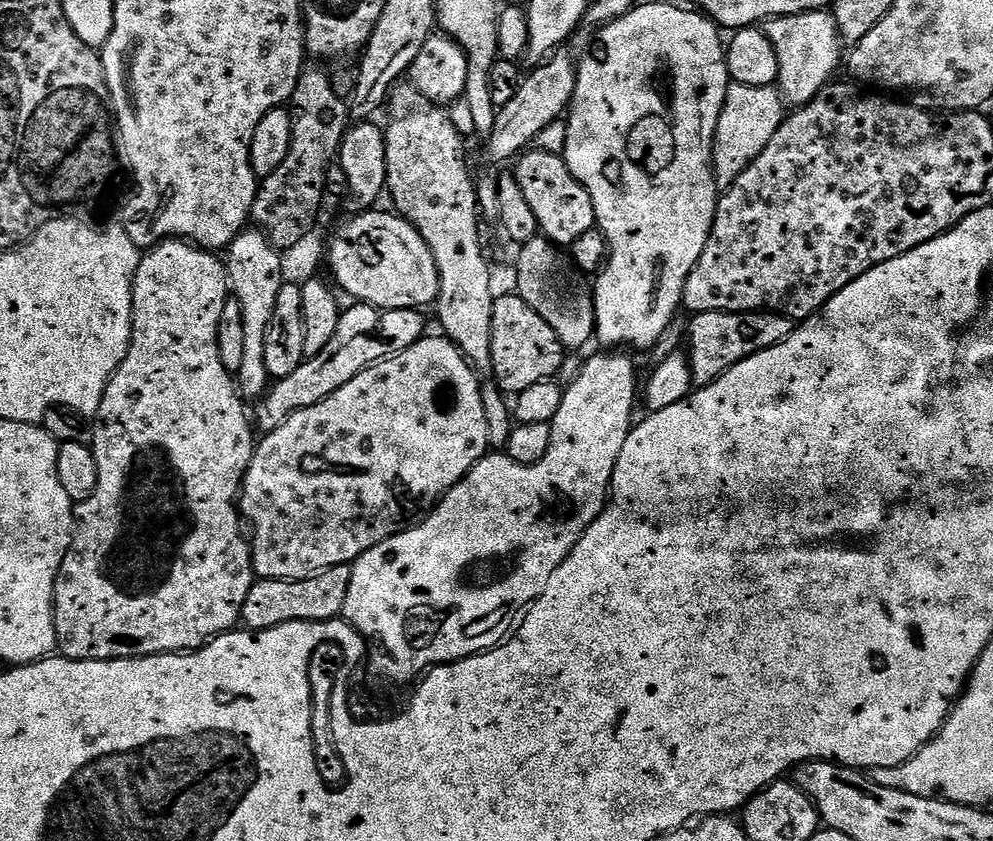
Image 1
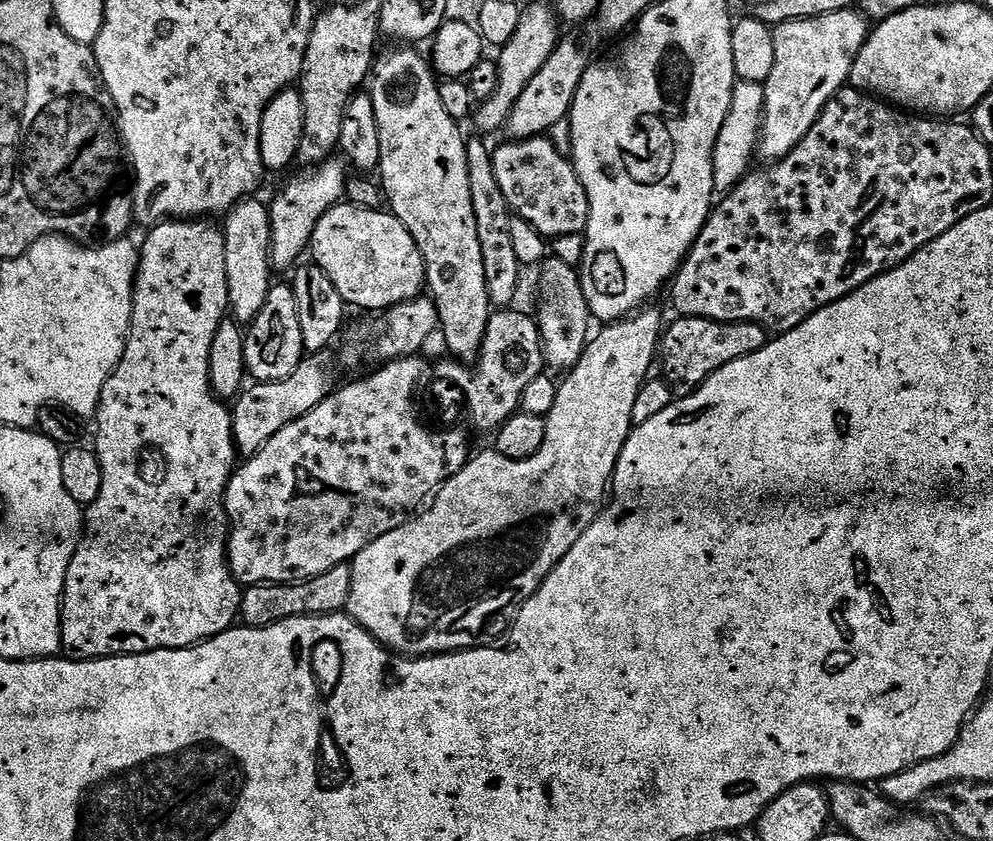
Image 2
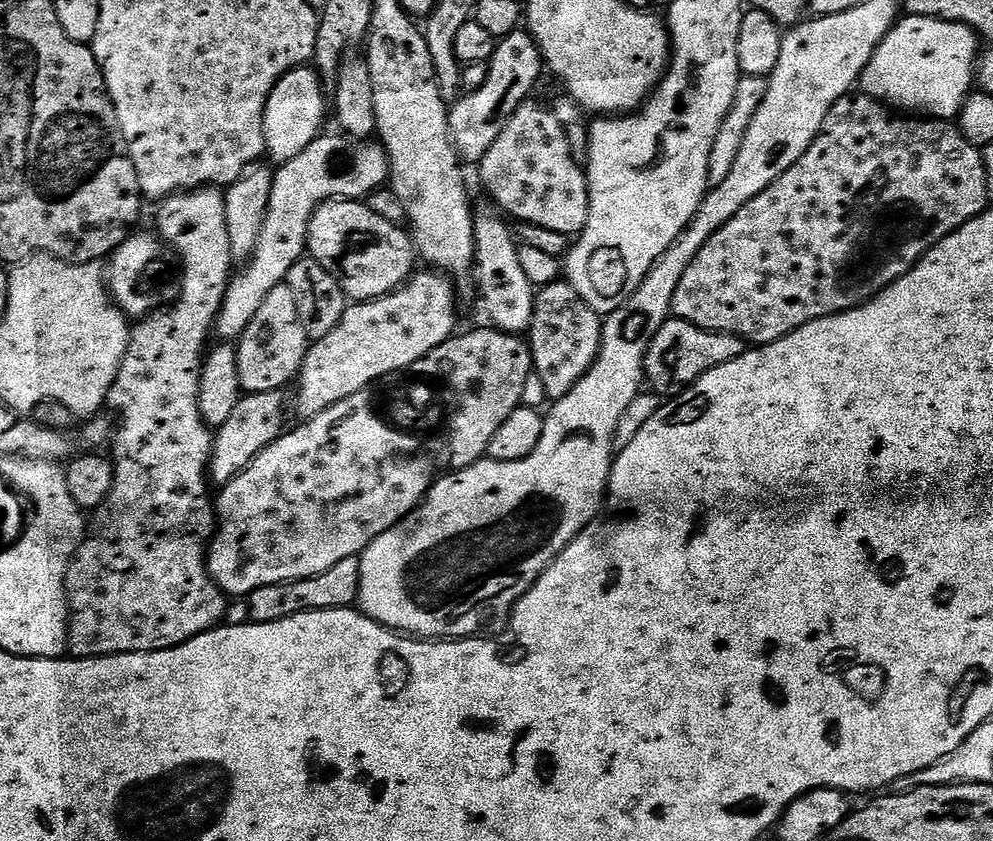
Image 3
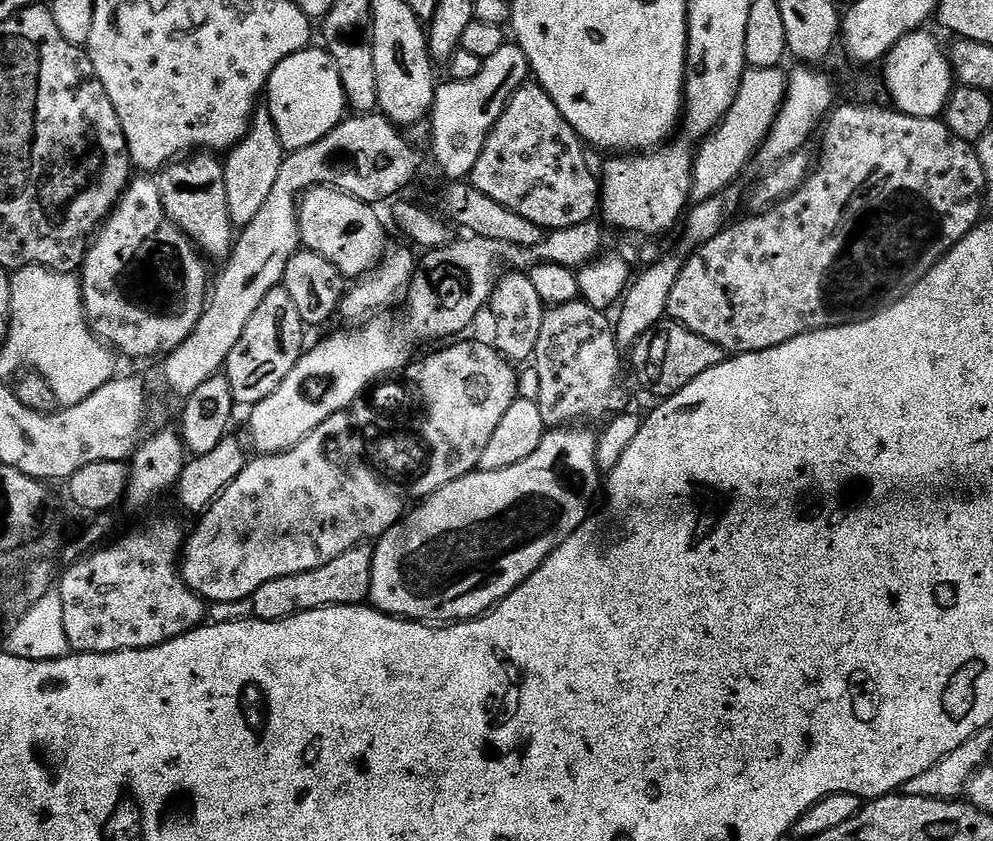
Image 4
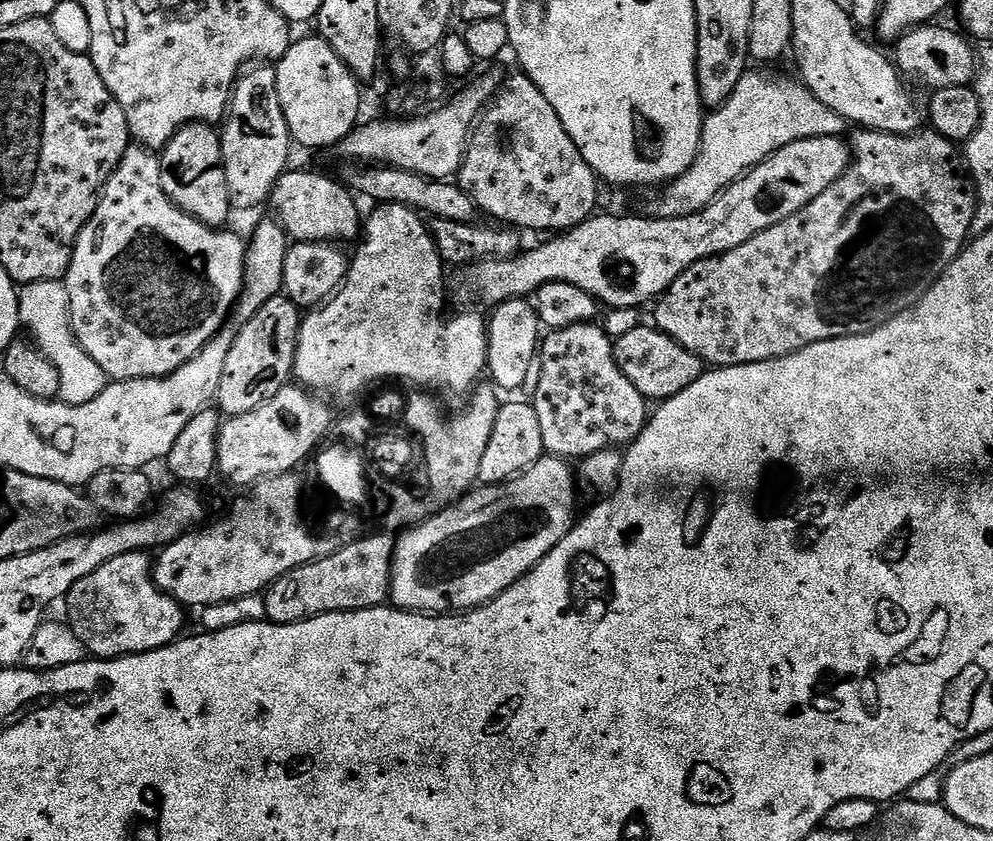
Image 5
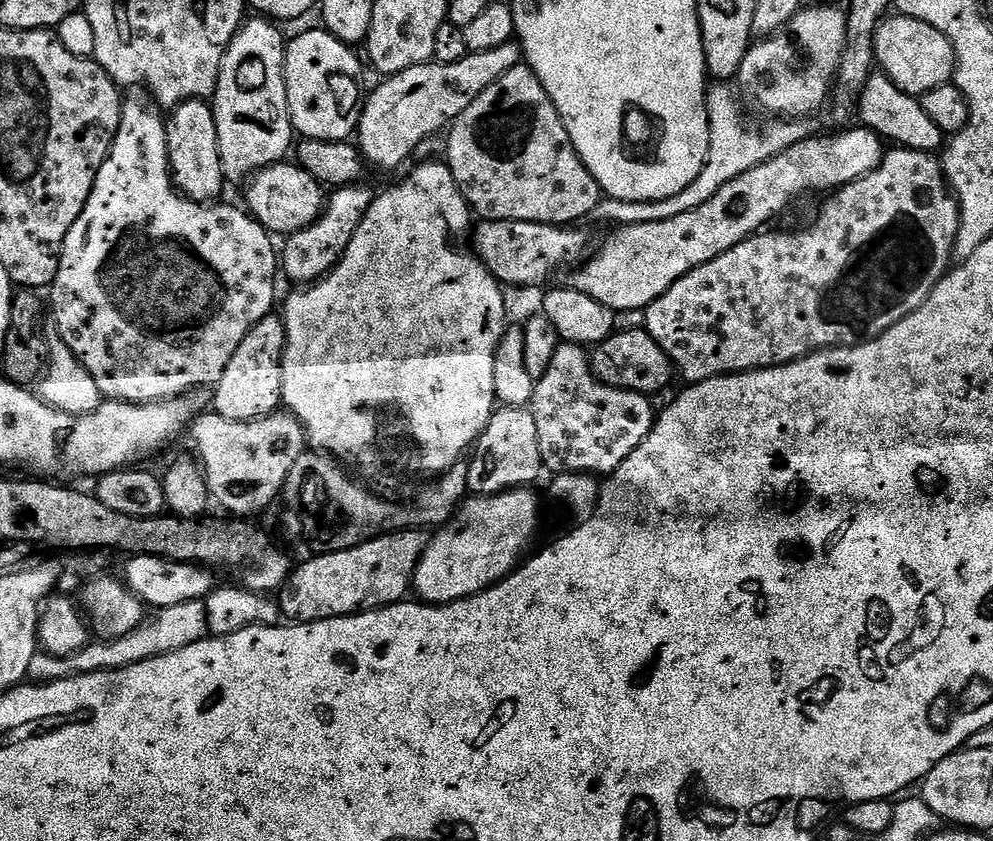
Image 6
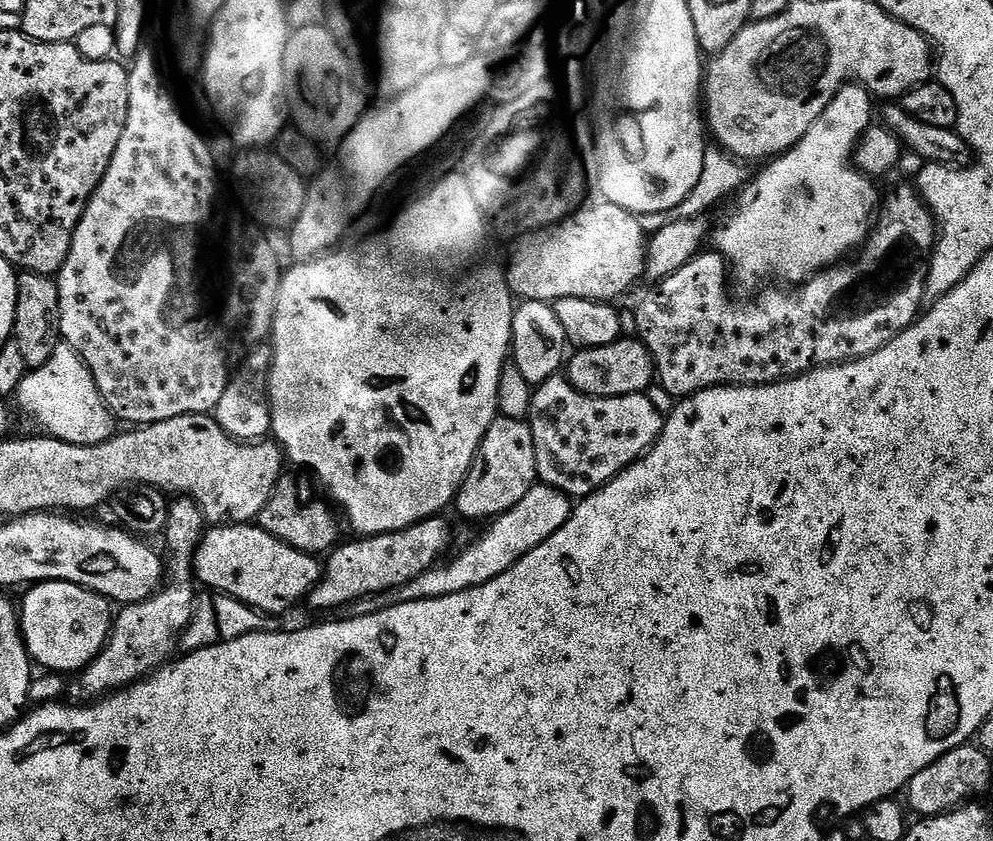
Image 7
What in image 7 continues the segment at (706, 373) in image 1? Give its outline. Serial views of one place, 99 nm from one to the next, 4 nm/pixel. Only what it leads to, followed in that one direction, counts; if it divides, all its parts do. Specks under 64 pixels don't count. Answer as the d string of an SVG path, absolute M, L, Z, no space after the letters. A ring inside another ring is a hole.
M621 338L610 346L581 348L573 353L566 364L566 378L587 396L629 396L635 392L644 394L657 379L656 364L652 361L650 350L639 338Z

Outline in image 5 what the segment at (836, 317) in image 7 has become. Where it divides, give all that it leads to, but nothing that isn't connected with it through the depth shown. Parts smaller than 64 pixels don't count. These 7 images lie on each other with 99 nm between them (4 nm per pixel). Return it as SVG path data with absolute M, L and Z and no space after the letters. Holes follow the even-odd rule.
M860 128L853 131L851 136L852 162L842 174L842 178L838 178L838 182L822 190L822 194L818 194L814 202L802 206L798 214L778 222L778 226L770 226L762 230L762 234L754 234L750 242L742 242L742 246L734 246L734 250L726 250L726 254L718 254L694 262L694 266L690 266L690 270L683 272L669 286L662 299L655 305L657 306L655 327L674 338L686 350L693 352L698 359L704 361L705 365L729 368L739 364L766 362L789 356L799 348L805 348L814 342L843 336L861 336L882 327L887 320L893 320L907 308L913 308L966 247L966 241L972 232L972 219L976 213L974 185L966 175L966 164L961 153L960 156L956 153L957 145L937 132L921 130L911 132L908 136L899 136L889 132L874 132L870 128Z

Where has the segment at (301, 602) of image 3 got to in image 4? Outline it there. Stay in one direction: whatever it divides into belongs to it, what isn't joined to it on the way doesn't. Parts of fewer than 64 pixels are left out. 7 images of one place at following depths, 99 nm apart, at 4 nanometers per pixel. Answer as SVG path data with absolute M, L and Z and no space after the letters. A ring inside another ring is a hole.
M368 546L346 550L334 562L318 566L318 570L306 570L302 574L290 574L286 578L274 578L266 586L258 586L251 596L254 616L257 620L285 620L319 608L341 608L342 606L363 605L372 590L373 549Z

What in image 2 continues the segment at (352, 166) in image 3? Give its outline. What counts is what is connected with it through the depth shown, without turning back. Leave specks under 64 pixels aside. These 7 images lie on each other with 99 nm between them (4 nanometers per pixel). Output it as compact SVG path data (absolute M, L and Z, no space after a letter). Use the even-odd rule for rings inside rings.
M329 158L320 164L305 167L300 171L304 172L298 173L297 176L277 194L276 201L271 201L270 204L270 211L272 213L272 266L273 269L276 270L288 267L291 269L293 265L301 259L299 256L302 255L303 252L305 255L305 253L309 251L312 235L316 229L316 223L322 218L322 214L326 214L334 205L341 203L341 201L345 199L344 191L350 179L349 165L340 158Z

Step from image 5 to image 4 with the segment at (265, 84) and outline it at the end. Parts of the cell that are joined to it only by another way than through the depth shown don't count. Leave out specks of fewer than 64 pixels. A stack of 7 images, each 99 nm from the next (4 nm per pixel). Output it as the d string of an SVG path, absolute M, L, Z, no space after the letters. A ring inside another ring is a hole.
M267 110L257 111L246 138L236 148L231 149L223 161L226 174L226 206L230 206L233 225L243 226L254 222L254 214L262 210L266 198L270 198L270 190L274 190L274 182L278 179L278 172L282 170L285 155L271 113Z

